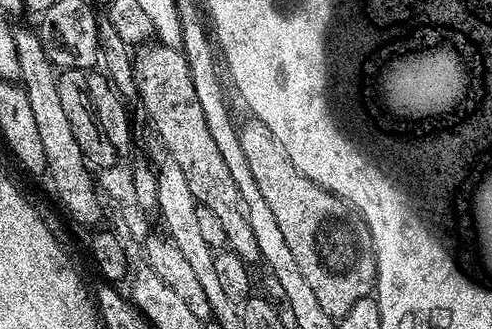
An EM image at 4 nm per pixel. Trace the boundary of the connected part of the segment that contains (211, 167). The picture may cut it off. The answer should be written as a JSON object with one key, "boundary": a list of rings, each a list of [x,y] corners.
{"boundary":[[[150,41],[138,46],[132,56],[138,98],[145,105],[158,137],[165,142],[162,143],[164,150],[177,162],[179,169],[183,169],[183,177],[187,177],[187,185],[191,185],[191,193],[198,204],[211,209],[215,217],[219,217],[223,233],[227,233],[228,250],[246,263],[256,264],[261,254],[251,220],[247,218],[243,193],[239,193],[239,185],[235,185],[235,177],[231,177],[231,169],[227,169],[227,161],[223,161],[223,153],[219,153],[211,129],[207,129],[207,117],[203,117],[203,105],[199,105],[195,81],[191,81],[191,69],[184,54],[168,42]]]}

